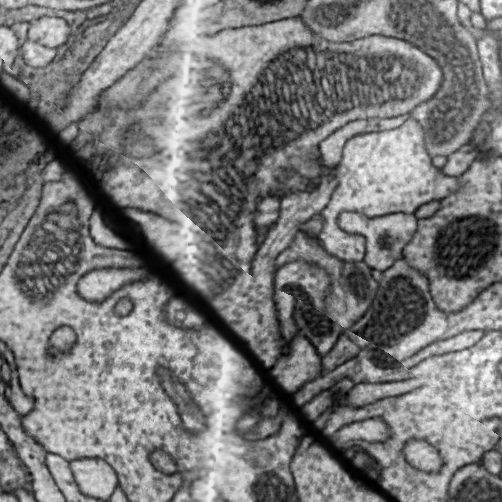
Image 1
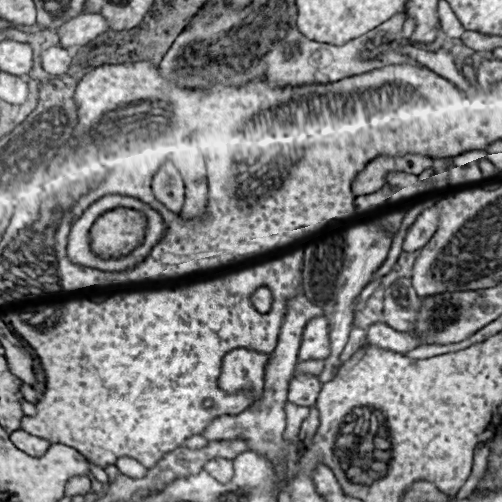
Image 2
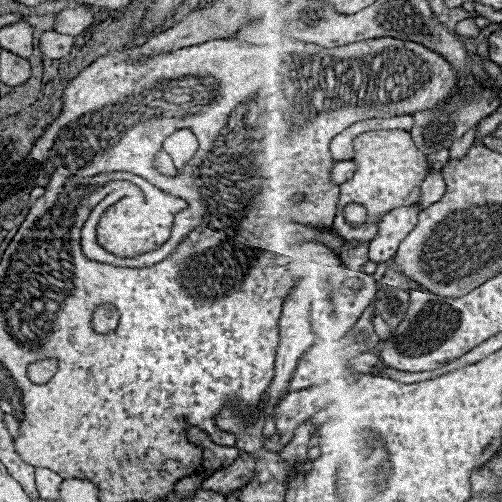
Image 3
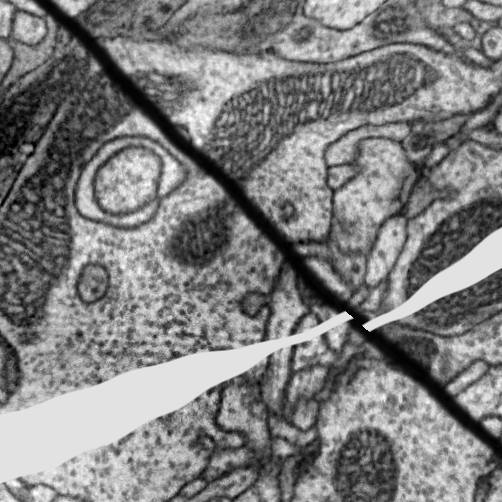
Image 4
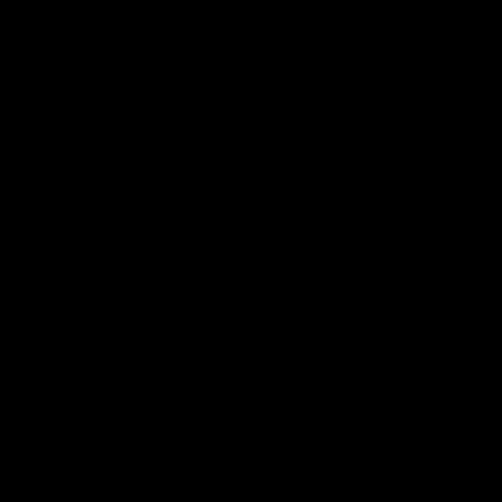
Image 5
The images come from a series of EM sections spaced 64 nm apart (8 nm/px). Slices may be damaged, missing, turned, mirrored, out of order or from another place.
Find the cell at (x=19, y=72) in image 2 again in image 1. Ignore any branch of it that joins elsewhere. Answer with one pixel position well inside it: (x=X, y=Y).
(x=0, y=44)

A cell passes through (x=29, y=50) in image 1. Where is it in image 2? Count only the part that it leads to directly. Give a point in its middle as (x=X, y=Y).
(x=56, y=61)

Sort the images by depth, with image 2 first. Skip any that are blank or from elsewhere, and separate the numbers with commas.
2, 4, 3, 1

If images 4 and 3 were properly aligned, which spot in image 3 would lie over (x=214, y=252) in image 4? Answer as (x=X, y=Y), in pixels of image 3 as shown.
(x=227, y=286)

